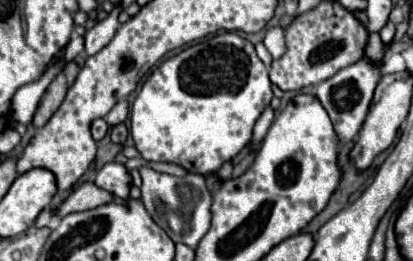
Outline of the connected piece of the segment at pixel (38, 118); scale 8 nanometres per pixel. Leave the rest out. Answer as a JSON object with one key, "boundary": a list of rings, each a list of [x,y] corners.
{"boundary":[[[70,61],[70,63],[66,63],[64,69],[54,77],[54,81],[50,83],[50,87],[48,87],[46,93],[42,95],[40,105],[38,105],[38,111],[36,111],[36,115],[34,115],[32,125],[34,125],[36,129],[38,129],[38,127],[44,127],[46,121],[54,115],[54,111],[60,107],[60,103],[62,103],[68,87],[74,83],[78,71],[80,71],[80,67],[78,67],[74,61]]]}

